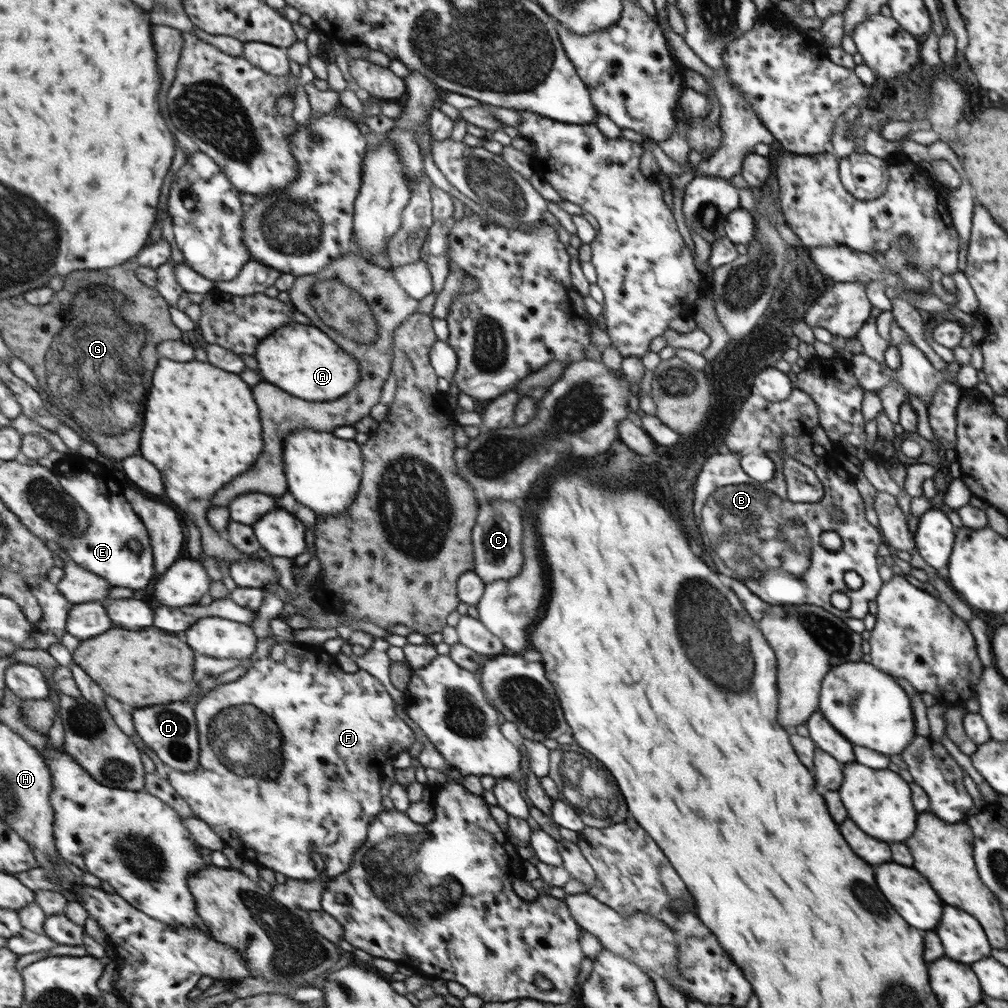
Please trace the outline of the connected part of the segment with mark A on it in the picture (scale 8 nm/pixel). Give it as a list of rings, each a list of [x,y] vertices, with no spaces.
[[[287,324],[285,328],[281,328],[281,332],[265,338],[257,346],[255,356],[263,376],[269,382],[285,388],[293,396],[311,402],[337,400],[345,396],[359,380],[357,364],[353,362],[353,358],[323,330],[307,324]]]

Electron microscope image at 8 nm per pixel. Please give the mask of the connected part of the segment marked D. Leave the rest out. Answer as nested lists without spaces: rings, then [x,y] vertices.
[[[188,701],[135,710],[135,730],[168,770],[194,772],[200,766],[200,732],[196,708]]]

